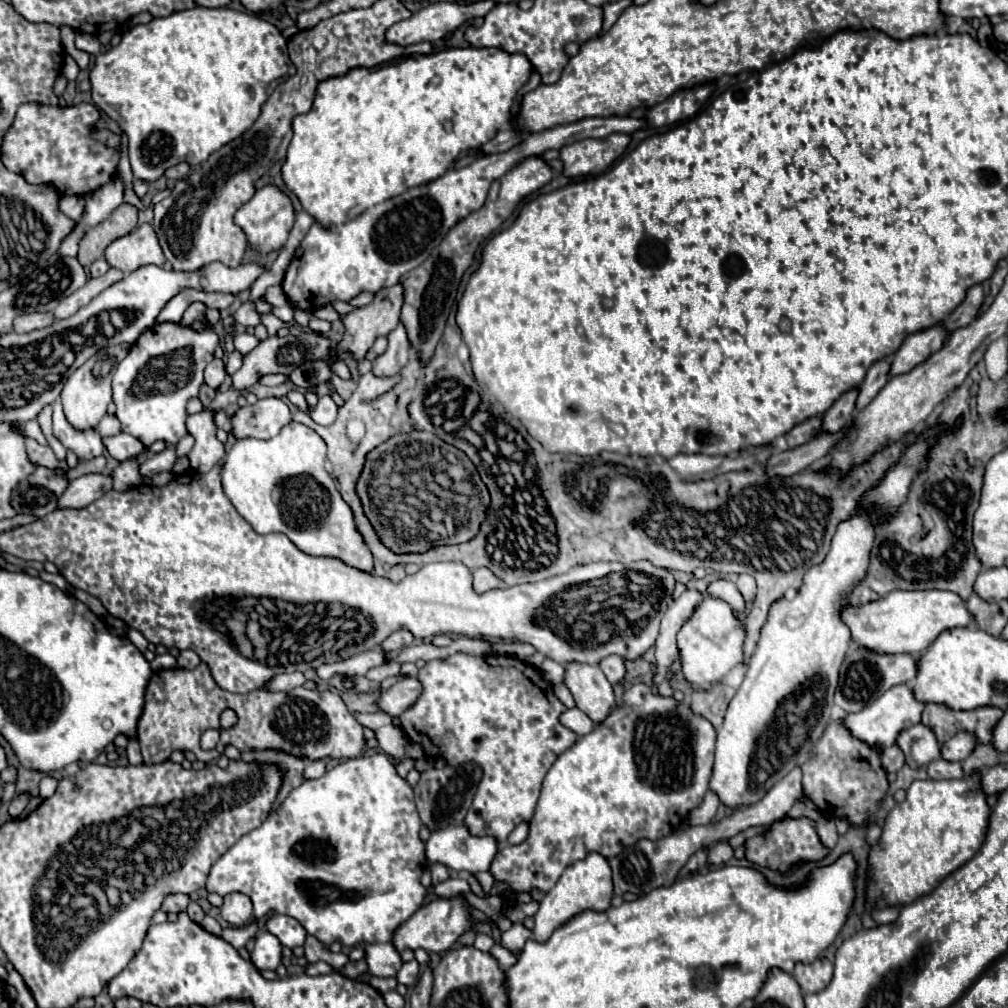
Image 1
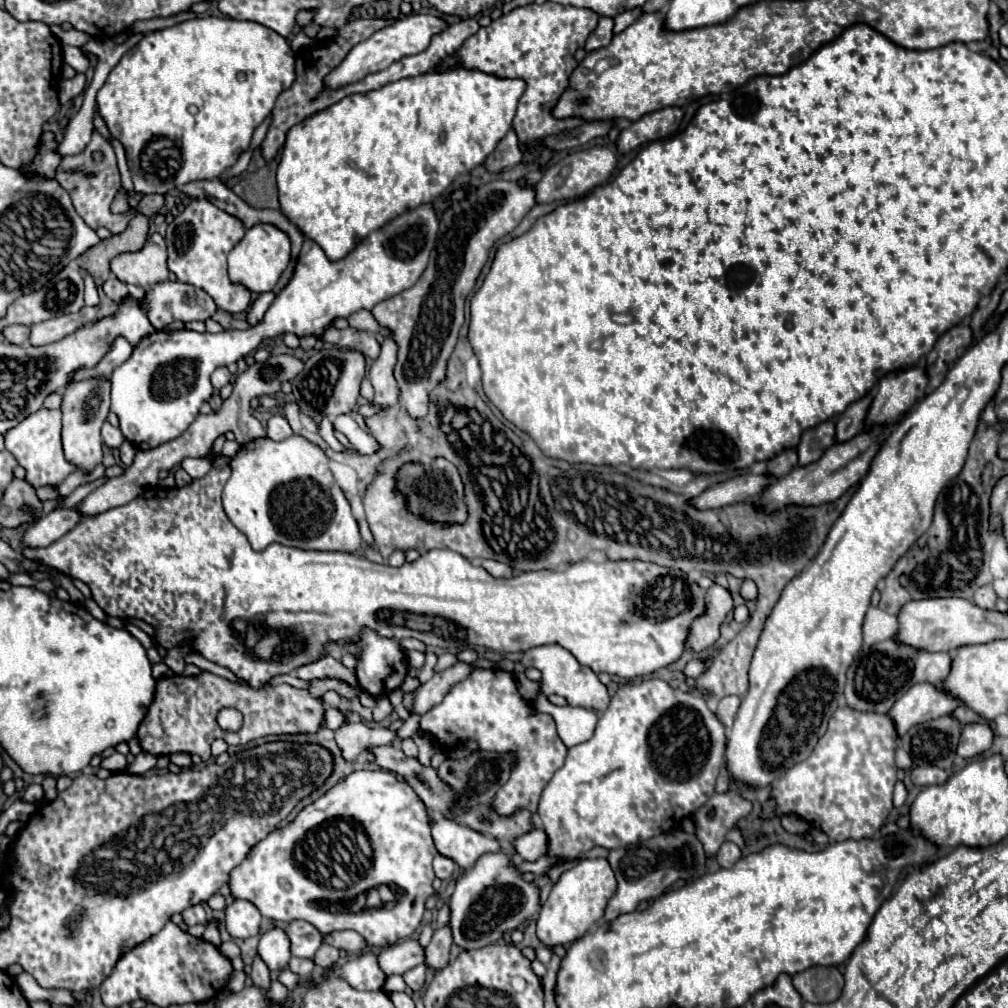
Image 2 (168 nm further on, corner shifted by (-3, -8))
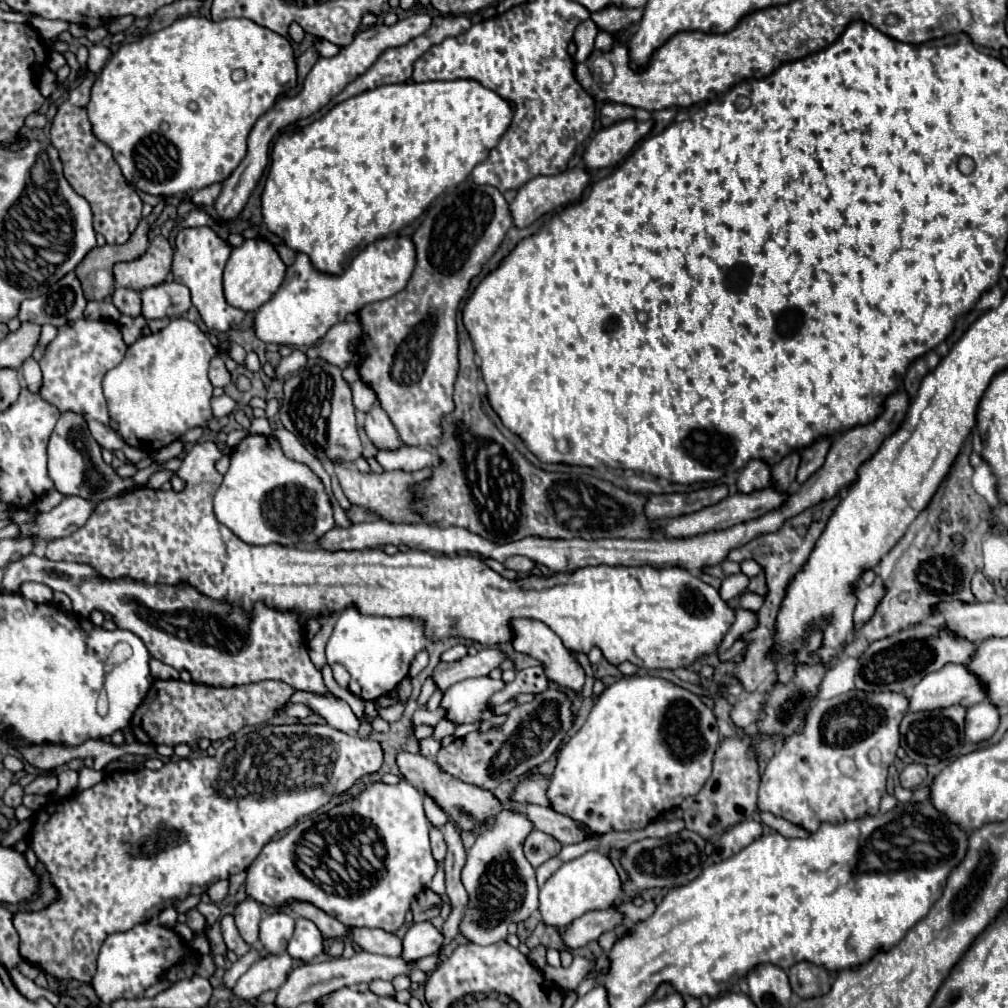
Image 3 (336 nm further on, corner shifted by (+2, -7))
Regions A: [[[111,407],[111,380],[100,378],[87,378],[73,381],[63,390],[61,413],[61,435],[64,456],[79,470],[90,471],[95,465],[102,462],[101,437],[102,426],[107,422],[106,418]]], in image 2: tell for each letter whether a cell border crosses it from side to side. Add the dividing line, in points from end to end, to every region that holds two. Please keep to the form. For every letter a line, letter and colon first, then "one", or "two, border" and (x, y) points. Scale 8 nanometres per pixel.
A: one

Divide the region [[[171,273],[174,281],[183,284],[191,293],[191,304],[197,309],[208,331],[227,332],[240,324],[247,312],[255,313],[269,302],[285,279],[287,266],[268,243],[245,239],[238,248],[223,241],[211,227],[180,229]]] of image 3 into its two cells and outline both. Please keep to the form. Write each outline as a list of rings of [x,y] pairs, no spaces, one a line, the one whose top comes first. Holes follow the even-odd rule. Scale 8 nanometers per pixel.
[[[211,227],[180,229],[176,235],[176,248],[171,273],[174,281],[183,284],[191,293],[191,304],[197,309],[203,326],[208,331],[227,332],[235,329],[245,318],[246,313],[230,306],[223,291],[223,271],[232,252],[232,247],[223,241]]]
[[[245,239],[238,248],[232,247],[223,271],[223,291],[228,304],[245,313],[255,313],[279,290],[286,271],[287,266],[281,261],[272,243],[258,239]]]

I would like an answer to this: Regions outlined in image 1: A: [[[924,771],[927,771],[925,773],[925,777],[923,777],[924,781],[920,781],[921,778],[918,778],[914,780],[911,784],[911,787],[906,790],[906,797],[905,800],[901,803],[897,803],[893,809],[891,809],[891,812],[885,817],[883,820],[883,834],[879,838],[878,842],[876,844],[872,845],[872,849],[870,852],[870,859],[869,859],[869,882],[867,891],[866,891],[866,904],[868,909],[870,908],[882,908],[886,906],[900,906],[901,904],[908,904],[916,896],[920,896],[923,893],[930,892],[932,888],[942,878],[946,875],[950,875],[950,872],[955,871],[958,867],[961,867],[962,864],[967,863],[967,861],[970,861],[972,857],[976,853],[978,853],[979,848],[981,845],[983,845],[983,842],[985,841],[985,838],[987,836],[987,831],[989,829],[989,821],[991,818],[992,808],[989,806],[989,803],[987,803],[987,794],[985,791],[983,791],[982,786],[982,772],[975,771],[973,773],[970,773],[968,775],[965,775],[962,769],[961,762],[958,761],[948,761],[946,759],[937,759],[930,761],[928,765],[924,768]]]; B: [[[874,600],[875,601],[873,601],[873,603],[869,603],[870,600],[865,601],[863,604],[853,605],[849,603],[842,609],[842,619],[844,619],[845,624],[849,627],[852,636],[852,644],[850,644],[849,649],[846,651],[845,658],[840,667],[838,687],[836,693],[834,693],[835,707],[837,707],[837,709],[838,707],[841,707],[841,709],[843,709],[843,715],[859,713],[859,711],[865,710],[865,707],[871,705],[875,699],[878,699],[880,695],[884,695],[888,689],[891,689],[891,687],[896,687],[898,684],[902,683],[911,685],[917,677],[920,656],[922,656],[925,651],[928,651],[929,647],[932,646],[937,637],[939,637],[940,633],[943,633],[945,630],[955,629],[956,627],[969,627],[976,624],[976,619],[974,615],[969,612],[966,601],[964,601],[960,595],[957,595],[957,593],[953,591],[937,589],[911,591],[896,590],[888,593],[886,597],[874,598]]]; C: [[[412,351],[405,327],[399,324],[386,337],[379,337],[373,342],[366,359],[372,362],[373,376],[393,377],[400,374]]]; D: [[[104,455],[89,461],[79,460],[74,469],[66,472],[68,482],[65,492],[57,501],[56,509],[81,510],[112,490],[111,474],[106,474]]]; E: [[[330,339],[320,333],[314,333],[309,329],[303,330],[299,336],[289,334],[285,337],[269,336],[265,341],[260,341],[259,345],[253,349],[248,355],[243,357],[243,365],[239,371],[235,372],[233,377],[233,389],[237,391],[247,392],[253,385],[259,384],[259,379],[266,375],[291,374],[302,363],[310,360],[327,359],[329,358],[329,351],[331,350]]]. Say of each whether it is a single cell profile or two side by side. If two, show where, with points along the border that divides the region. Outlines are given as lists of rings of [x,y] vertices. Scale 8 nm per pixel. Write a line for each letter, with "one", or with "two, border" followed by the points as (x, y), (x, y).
A: two, border (964, 775), (960, 778), (942, 779), (925, 777)
B: two, border (852, 642), (860, 643), (877, 651), (887, 651), (890, 653), (906, 652), (919, 656)
C: two, border (386, 337), (387, 344), (384, 351), (372, 362)
D: two, border (104, 472), (83, 474), (68, 482)
E: one

